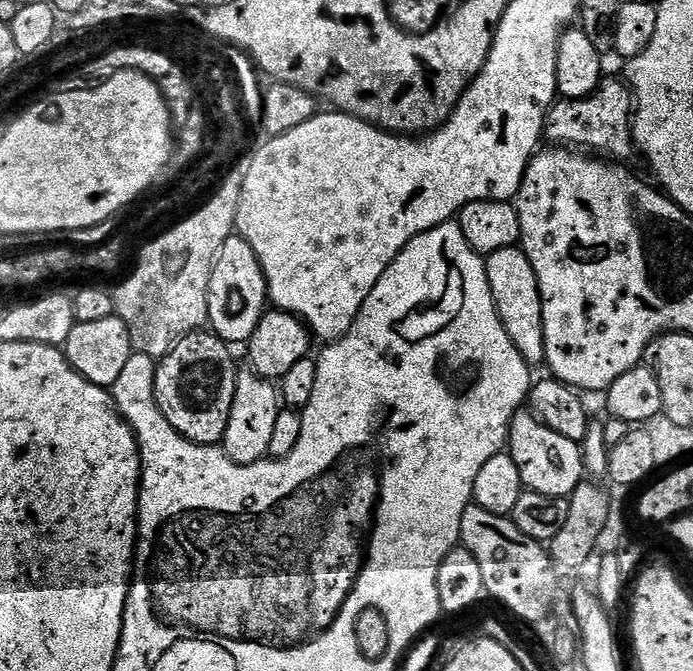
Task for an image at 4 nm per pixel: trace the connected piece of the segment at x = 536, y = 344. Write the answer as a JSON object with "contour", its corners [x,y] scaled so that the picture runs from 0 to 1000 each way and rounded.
{"contour":[[[750,367],[713,373],[713,379],[701,383],[698,401],[707,420],[713,456],[724,474],[724,486],[730,486],[730,498],[736,498],[736,510],[742,510],[747,528],[753,528],[753,534],[762,544],[784,544],[788,537],[788,516],[785,514],[782,444],[776,426],[776,408],[771,408],[771,396],[765,396],[765,385]]]}

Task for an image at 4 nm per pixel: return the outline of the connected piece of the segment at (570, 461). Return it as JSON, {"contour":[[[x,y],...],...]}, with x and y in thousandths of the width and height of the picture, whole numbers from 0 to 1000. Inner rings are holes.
{"contour":[[[752,611],[742,617],[733,636],[730,672],[742,683],[742,694],[747,694],[747,706],[753,706],[760,732],[821,741],[844,714],[838,663],[794,641],[794,635],[782,630],[766,611]]]}

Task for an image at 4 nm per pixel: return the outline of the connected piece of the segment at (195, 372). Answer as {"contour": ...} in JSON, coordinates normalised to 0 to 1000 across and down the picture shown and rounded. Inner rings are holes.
{"contour":[[[290,492],[268,498],[237,531],[229,532],[222,563],[222,587],[228,611],[274,659],[281,662],[316,663],[326,647],[326,629],[332,629],[332,605],[338,605],[338,581],[341,580],[341,556],[343,544],[335,532],[336,520],[304,492]]]}

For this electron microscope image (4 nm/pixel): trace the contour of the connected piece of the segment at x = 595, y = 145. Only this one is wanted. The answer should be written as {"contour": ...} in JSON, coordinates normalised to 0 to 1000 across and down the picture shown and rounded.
{"contour":[[[867,118],[864,131],[857,133],[846,146],[833,149],[804,148],[797,162],[791,165],[791,180],[785,183],[785,200],[802,218],[824,218],[831,224],[847,224],[889,241],[905,240],[905,232],[915,227],[912,207],[912,180],[915,177],[915,139],[899,118]]]}

